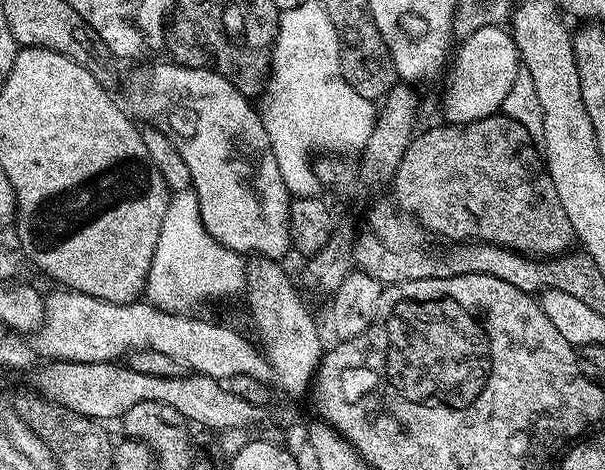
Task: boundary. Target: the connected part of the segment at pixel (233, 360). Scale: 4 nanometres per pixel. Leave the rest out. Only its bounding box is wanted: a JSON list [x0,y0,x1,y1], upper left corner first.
[33,289,272,384]

